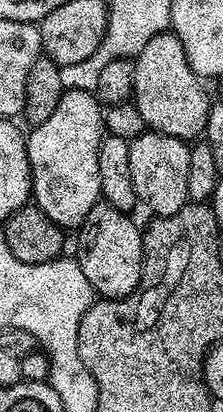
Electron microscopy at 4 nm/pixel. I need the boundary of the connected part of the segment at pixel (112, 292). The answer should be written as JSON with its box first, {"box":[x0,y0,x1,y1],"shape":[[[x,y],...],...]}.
{"box":[77,204,143,298],"shape":[[[96,204],[85,216],[83,225],[78,227],[79,254],[77,261],[81,272],[85,272],[85,280],[89,280],[92,291],[105,298],[129,298],[139,289],[141,272],[143,271],[143,230],[131,219],[130,213],[123,213],[117,207],[108,204]]]}

